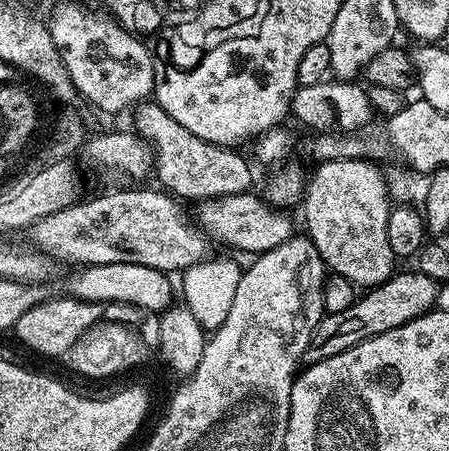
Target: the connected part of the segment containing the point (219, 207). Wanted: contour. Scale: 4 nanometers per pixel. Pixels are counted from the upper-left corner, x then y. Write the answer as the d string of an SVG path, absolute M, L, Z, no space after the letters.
M256 191L220 196L210 200L196 201L195 223L214 245L226 244L237 252L260 254L287 242L295 234L293 220L288 211L274 206Z

